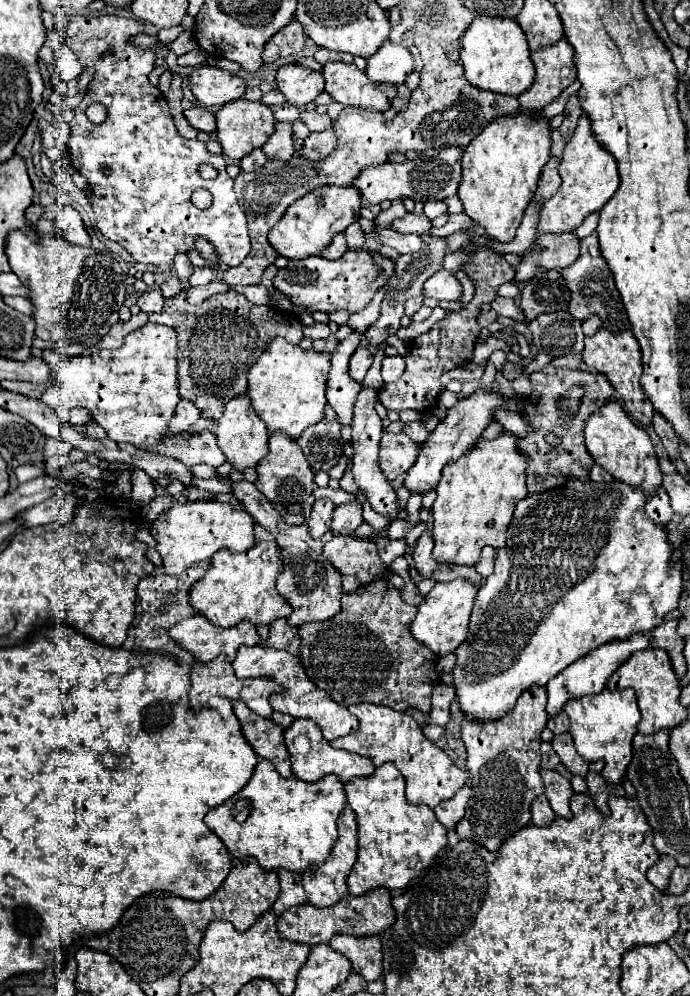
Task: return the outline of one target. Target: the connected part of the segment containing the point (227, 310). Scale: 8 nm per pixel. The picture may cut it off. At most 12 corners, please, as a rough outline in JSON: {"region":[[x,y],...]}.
{"region":[[186,290],[150,322],[178,332],[182,398],[220,418],[274,336],[296,314]]}

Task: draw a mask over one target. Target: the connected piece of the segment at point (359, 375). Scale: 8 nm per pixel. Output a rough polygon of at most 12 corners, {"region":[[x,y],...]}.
{"region":[[358,348],[350,358],[350,376],[362,382],[370,364],[370,350]]}

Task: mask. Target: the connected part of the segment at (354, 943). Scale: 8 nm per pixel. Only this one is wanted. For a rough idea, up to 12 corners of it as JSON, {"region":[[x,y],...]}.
{"region":[[380,936],[328,942],[366,980],[384,974]]}

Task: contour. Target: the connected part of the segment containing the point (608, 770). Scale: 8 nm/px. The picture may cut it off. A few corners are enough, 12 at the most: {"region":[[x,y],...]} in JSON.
{"region":[[632,688],[570,700],[576,750],[620,782],[640,710]]}

